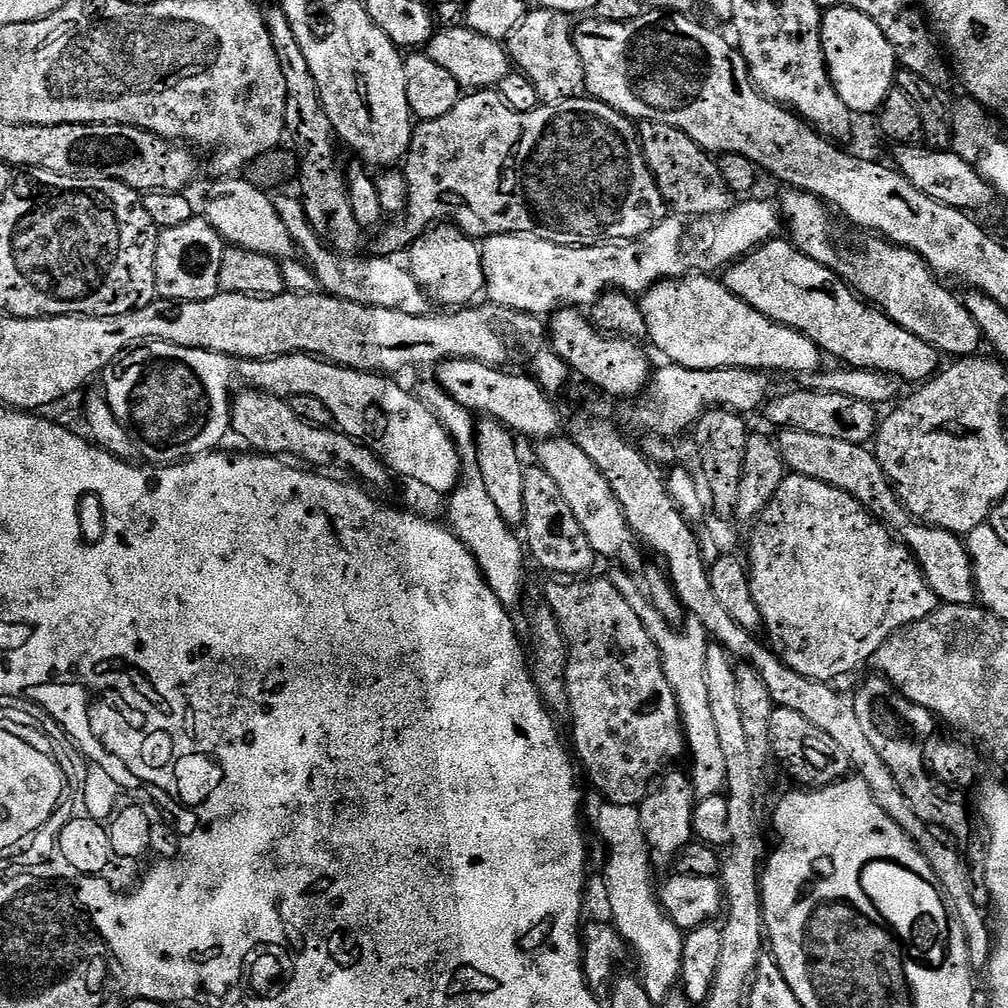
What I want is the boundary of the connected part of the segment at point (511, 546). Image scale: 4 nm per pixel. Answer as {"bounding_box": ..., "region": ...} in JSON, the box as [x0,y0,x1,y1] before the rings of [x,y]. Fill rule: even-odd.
{"bounding_box":[418,382,524,606],"region":[[[435,382],[422,385],[418,390],[418,397],[439,418],[460,452],[462,483],[447,497],[447,527],[472,552],[485,583],[497,599],[505,606],[513,606],[512,604],[519,602],[520,591],[524,588],[524,560],[520,557],[522,544],[518,536],[516,541],[516,536],[512,533],[515,531],[498,514],[494,502],[490,502],[490,494],[486,494],[486,485],[482,483],[482,474],[476,465],[476,424],[473,413],[458,406],[458,402],[454,402]]]}

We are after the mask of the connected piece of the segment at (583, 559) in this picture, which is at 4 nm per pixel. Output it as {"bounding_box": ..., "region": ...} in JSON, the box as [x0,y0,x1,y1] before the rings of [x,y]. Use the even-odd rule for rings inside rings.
{"bounding_box":[522,466,598,578],"region":[[[528,466],[524,469],[522,478],[522,510],[524,511],[523,539],[526,548],[532,551],[532,556],[548,572],[561,572],[564,578],[580,578],[598,563],[596,552],[590,546],[590,538],[578,526],[578,518],[574,518],[574,510],[566,503],[562,490],[539,466]]]}

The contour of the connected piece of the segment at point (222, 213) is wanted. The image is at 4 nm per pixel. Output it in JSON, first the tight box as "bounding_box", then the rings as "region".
{"bounding_box":[203,178,298,262],"region":[[[224,178],[212,188],[212,197],[205,206],[203,215],[218,230],[218,234],[233,248],[244,248],[275,256],[281,262],[297,259],[298,249],[290,230],[278,218],[276,201],[267,191],[256,188],[244,178]]]}

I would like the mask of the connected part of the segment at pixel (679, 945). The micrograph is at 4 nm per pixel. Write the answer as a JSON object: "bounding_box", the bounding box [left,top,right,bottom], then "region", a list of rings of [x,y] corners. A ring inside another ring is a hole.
{"bounding_box":[586,794,685,1002],"region":[[[599,794],[586,800],[586,816],[592,819],[602,843],[608,847],[608,865],[604,868],[604,888],[608,891],[611,923],[620,932],[625,945],[636,951],[640,963],[638,979],[652,1000],[661,1002],[680,984],[685,933],[660,907],[657,889],[652,888],[653,861],[642,834],[642,818],[637,806],[618,806]]]}

